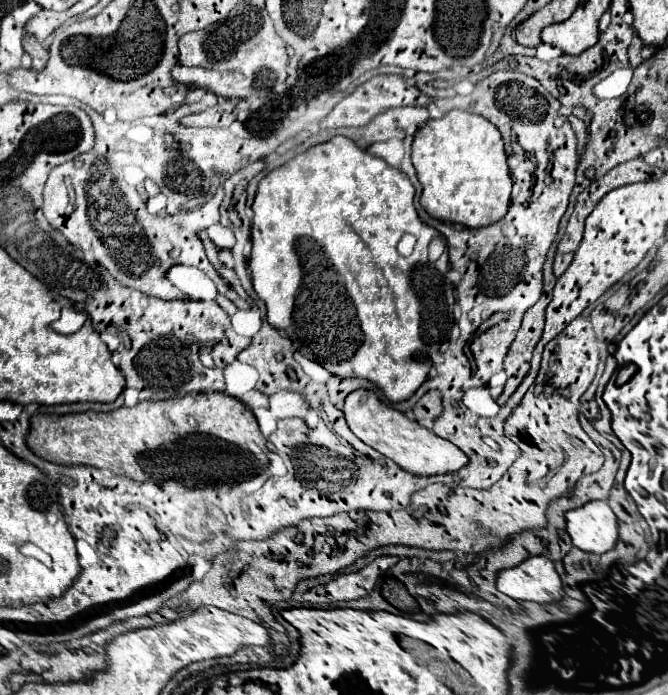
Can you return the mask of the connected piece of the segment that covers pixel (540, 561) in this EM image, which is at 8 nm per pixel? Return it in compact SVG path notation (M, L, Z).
M532 556L518 566L498 572L496 586L500 592L516 600L532 602L558 602L564 596L564 588L554 562L546 556Z

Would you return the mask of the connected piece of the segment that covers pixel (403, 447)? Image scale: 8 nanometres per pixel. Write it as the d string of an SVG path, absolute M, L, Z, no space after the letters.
M354 390L346 396L342 412L350 430L368 446L394 460L400 468L414 476L432 476L432 474L448 474L460 470L468 458L456 448L452 442L436 436L434 432L420 426L416 420L406 418L402 412L386 406L378 400L378 396L370 390Z

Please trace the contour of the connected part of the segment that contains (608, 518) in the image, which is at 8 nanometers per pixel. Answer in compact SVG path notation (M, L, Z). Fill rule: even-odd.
M592 500L566 512L566 530L572 544L590 554L604 554L618 540L616 516L606 502Z

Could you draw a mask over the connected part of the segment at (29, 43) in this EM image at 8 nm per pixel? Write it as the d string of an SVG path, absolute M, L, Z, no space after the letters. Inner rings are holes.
M24 38L24 50L32 56L32 68L34 70L42 70L44 66L46 66L46 62L48 62L48 50L40 44L40 42L36 42L34 38Z

